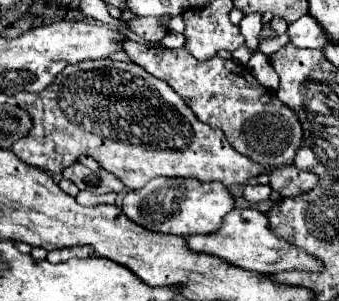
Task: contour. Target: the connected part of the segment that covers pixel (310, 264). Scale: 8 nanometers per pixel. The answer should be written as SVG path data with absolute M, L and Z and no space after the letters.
M233 208L225 218L217 232L211 234L193 234L187 236L187 248L197 254L209 254L217 256L233 266L245 268L249 272L267 274L267 272L283 272L283 270L321 270L323 264L315 256L305 254L305 250L293 248L291 244L285 244L283 240L277 240L269 228L269 220L263 212L255 208Z

